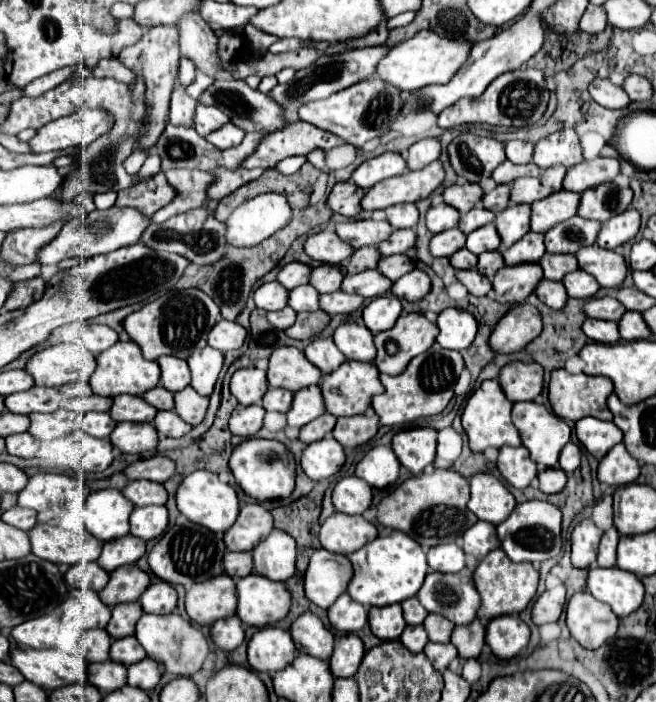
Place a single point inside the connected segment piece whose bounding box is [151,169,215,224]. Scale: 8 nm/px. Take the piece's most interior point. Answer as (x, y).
(191, 195)

